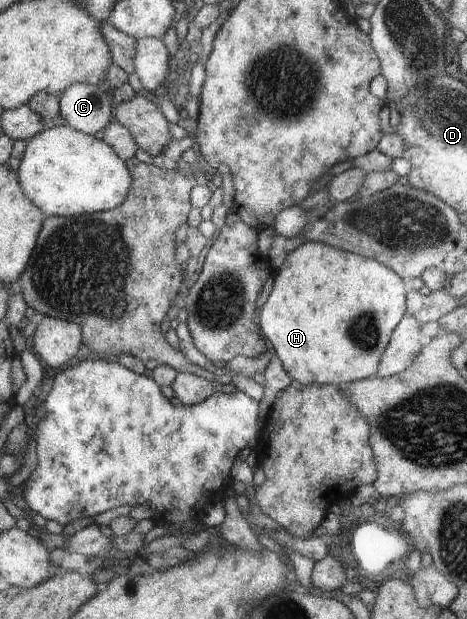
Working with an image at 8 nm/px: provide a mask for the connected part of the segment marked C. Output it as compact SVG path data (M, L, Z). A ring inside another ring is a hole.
M75 83L60 96L60 116L65 120L65 124L90 135L97 134L99 130L106 129L111 124L114 106L112 100L107 98L105 85Z

